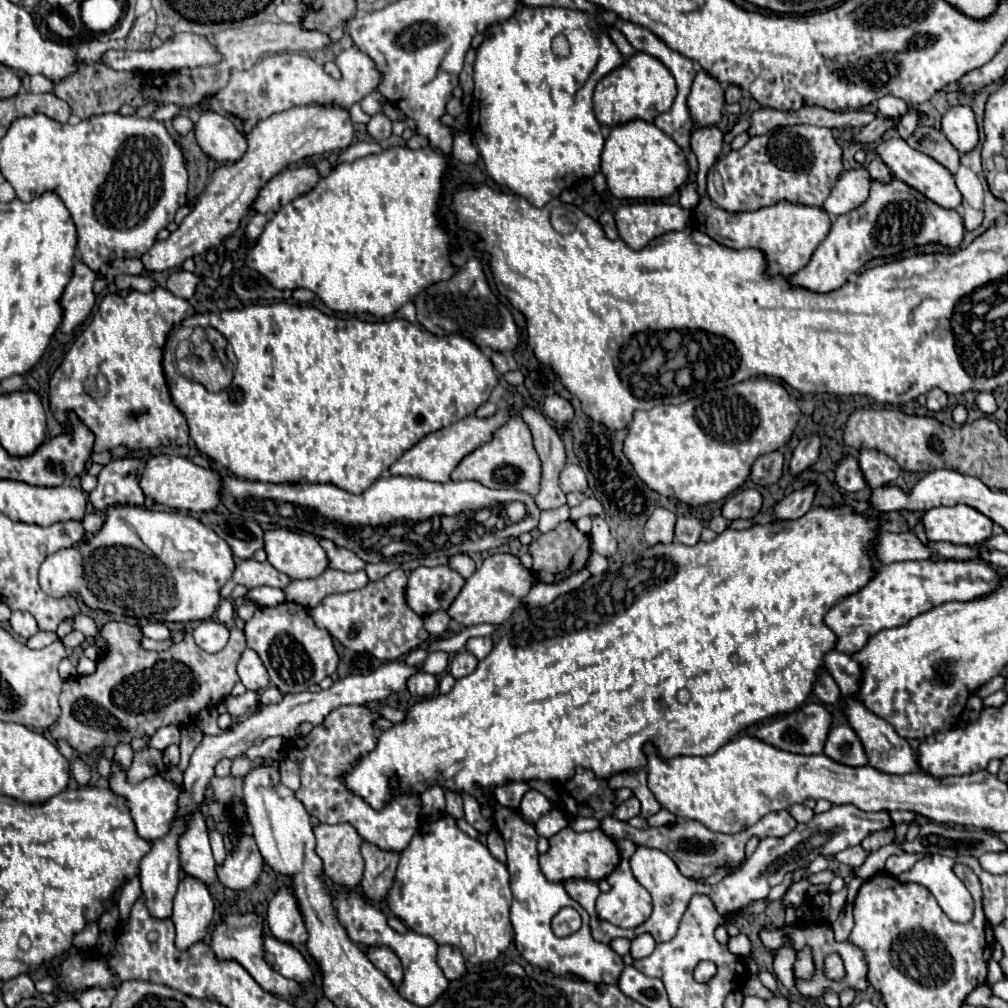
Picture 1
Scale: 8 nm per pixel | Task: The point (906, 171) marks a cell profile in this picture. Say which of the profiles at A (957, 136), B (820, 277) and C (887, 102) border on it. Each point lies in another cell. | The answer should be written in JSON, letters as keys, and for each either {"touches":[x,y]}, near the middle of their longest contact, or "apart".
{"A":"apart","B":{"touches":[922,193]},"C":"apart"}

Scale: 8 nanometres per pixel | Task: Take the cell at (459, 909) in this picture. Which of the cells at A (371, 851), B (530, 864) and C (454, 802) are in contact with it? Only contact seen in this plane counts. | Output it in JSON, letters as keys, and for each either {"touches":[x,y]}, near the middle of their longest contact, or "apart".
{"A":{"touches":[394,877]},"B":{"touches":[511,901]},"C":{"touches":[452,816]}}

